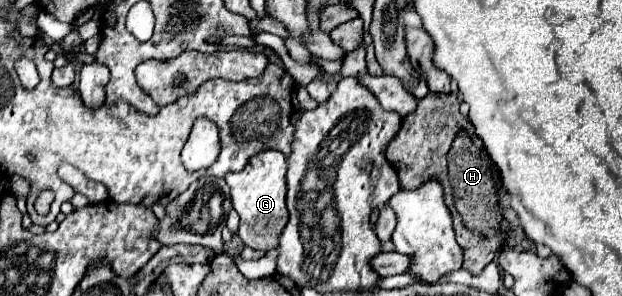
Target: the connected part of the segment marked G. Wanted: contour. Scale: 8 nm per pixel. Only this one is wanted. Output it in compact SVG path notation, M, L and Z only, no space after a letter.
M262 151L250 159L244 171L228 173L224 179L230 187L232 205L240 215L238 235L252 249L272 251L278 247L278 239L288 223L286 209L286 173L288 163L280 151Z

